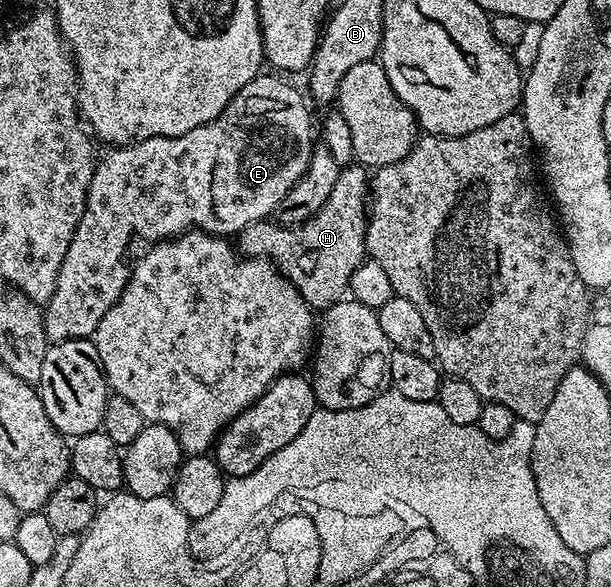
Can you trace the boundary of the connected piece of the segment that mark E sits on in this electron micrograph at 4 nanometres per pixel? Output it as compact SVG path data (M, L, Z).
M259 72L252 81L248 84L244 84L244 88L240 88L240 92L236 92L236 96L226 105L220 112L220 116L216 116L212 120L208 120L208 124L200 124L200 128L192 128L192 132L184 132L180 136L156 136L155 138L149 138L143 142L134 142L131 146L119 146L117 148L111 149L109 152L111 154L101 155L100 161L95 165L94 175L92 176L92 184L88 184L88 196L86 197L86 203L84 204L84 216L80 216L80 224L76 228L76 236L72 236L72 244L68 244L68 253L64 256L64 264L60 264L60 276L56 278L56 288L52 292L49 302L45 303L44 306L44 328L46 329L47 339L51 343L55 342L66 342L70 338L84 338L89 339L96 332L96 328L100 324L100 320L104 320L104 312L108 312L108 308L112 308L112 304L116 304L116 300L120 300L120 296L124 292L126 287L126 281L130 278L130 272L132 269L131 263L128 261L126 263L126 253L130 250L130 241L133 240L134 234L139 234L142 238L150 238L149 240L165 240L168 238L177 238L179 234L185 234L188 230L205 230L207 234L216 234L219 236L237 236L241 230L248 228L248 224L253 222L261 222L263 220L269 219L271 215L275 213L278 209L278 205L284 200L284 196L288 196L288 192L292 192L292 188L295 184L299 182L304 176L304 172L308 168L310 163L310 151L314 149L316 145L316 138L310 135L310 110L306 107L307 99L304 97L302 99L302 94L294 86L289 86L285 82L285 77L275 76L273 73L266 74L267 72Z

